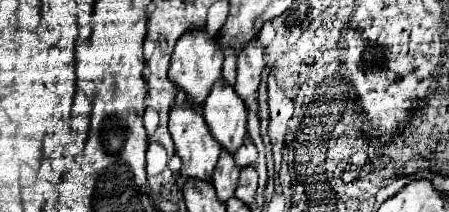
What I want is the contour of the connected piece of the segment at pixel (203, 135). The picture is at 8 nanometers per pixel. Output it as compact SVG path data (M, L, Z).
M184 101L182 105L174 105L170 111L170 135L176 147L176 155L182 159L182 167L180 167L180 177L182 181L188 179L198 179L198 181L212 181L212 173L214 167L218 163L220 157L220 145L212 139L208 125L204 123L204 117L188 103Z

